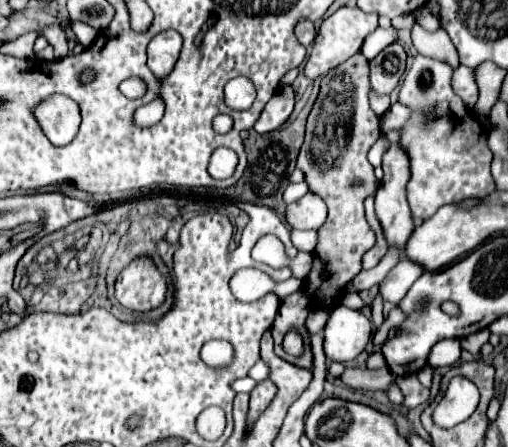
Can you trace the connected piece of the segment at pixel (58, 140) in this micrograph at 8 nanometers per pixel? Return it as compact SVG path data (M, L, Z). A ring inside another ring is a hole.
M51 95L37 109L35 117L53 145L67 145L77 135L81 115L79 105L63 95Z

